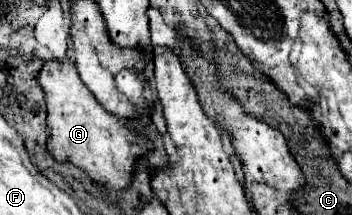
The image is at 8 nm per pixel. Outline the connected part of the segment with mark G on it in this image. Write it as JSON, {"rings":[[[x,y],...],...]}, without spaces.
{"rings":[[[72,59],[64,63],[56,63],[56,61],[46,63],[44,69],[38,73],[38,83],[44,89],[46,105],[48,105],[50,155],[58,163],[72,163],[74,167],[86,171],[88,177],[94,183],[98,183],[102,189],[108,191],[128,189],[132,185],[136,161],[154,149],[150,141],[146,141],[142,135],[136,135],[132,131],[132,127],[142,127],[146,119],[142,117],[136,121],[126,121],[104,111],[104,107],[96,103],[88,87],[84,87]]]}

